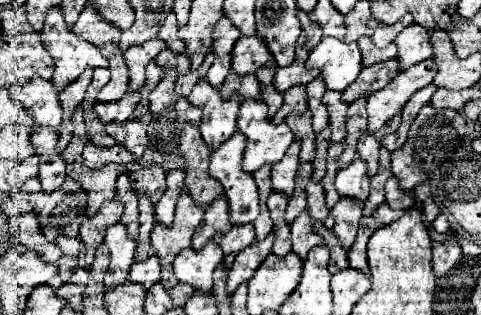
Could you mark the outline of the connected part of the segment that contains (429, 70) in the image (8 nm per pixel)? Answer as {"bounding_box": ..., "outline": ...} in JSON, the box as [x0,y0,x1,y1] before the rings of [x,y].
{"bounding_box":[366,59,436,133],"outline":[[[426,59],[398,73],[384,89],[372,93],[366,103],[368,133],[376,133],[384,123],[388,123],[396,113],[400,113],[416,91],[432,83],[434,75],[436,63],[432,59]]]}

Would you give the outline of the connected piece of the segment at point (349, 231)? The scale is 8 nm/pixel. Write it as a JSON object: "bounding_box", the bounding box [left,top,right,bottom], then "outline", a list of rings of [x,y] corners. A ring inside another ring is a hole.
{"bounding_box":[330,199,362,251],"outline":[[[340,199],[330,213],[334,217],[332,231],[340,239],[340,245],[348,251],[356,241],[356,231],[362,219],[362,205],[348,205],[348,201]]]}

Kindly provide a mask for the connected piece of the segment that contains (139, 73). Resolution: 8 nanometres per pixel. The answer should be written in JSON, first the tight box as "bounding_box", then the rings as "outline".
{"bounding_box":[124,45,152,93],"outline":[[[134,45],[124,53],[124,59],[128,65],[128,77],[130,77],[128,91],[130,93],[140,91],[144,85],[144,69],[152,61],[152,57],[150,57],[150,53],[146,53],[144,45]]]}

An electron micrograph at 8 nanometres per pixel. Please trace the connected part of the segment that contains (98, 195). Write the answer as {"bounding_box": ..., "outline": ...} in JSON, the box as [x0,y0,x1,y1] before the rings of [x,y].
{"bounding_box":[66,163,124,217],"outline":[[[74,163],[66,167],[68,177],[74,177],[82,186],[82,189],[88,193],[88,201],[85,214],[88,217],[96,215],[98,209],[102,207],[106,201],[112,201],[116,197],[116,179],[120,173],[124,173],[124,165],[106,165],[102,169],[102,177],[100,171],[90,171],[86,167],[82,167],[82,163]]]}

